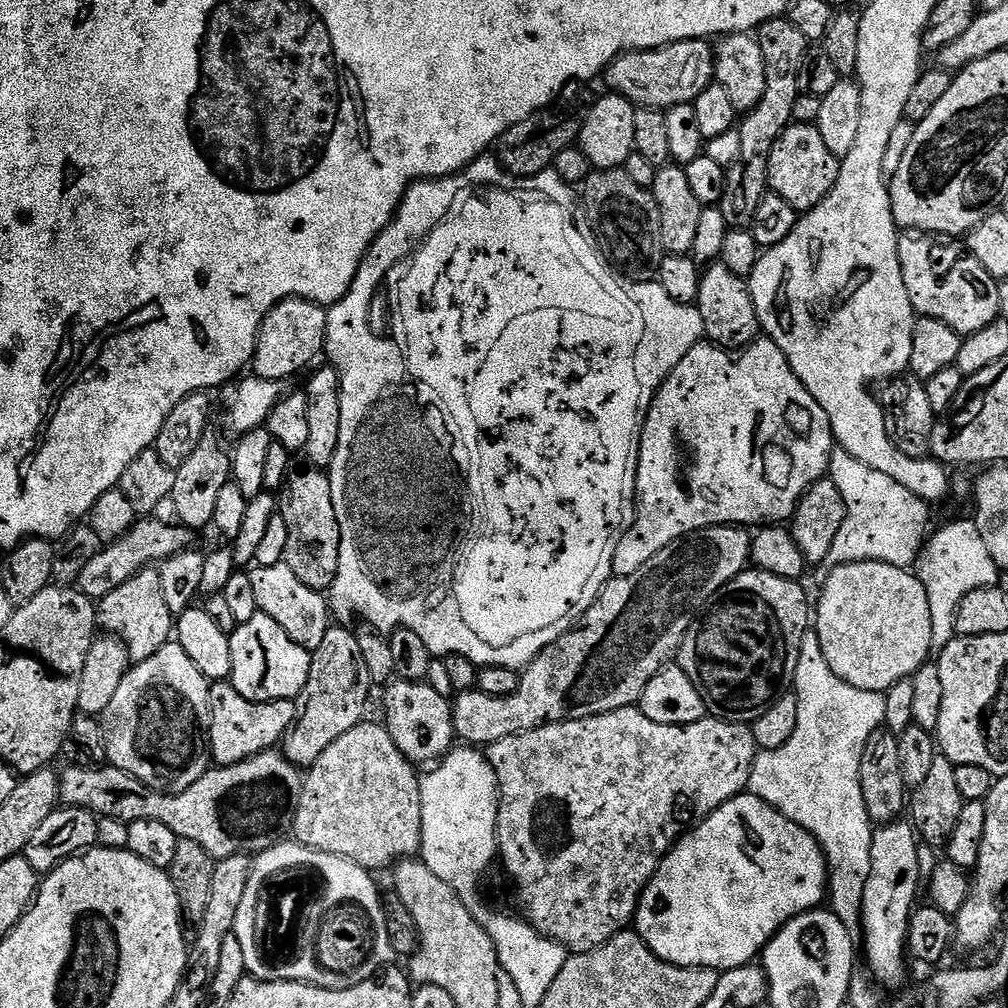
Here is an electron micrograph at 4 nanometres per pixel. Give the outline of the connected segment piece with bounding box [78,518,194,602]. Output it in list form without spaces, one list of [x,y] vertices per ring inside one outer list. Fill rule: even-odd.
[[[140,518],[136,525],[131,528],[122,538],[105,543],[90,562],[86,562],[86,567],[82,569],[78,581],[80,591],[85,592],[94,602],[102,601],[110,590],[118,590],[122,582],[130,582],[134,574],[138,574],[143,568],[159,565],[165,560],[169,560],[174,554],[187,552],[193,547],[193,529],[181,526],[179,523],[171,522],[167,524],[160,518]]]

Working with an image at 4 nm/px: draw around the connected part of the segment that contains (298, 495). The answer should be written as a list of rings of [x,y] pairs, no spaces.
[[[307,466],[308,468],[300,468],[297,470],[289,471],[288,479],[284,481],[282,489],[282,499],[278,504],[279,515],[283,516],[286,526],[288,527],[288,537],[286,538],[286,550],[284,551],[283,563],[290,566],[290,570],[294,570],[294,574],[298,574],[298,578],[302,578],[302,582],[306,582],[306,586],[310,586],[316,592],[324,592],[331,589],[332,583],[336,581],[338,574],[338,566],[340,565],[340,527],[338,526],[338,514],[334,514],[334,502],[330,494],[330,478],[327,471],[315,466]]]

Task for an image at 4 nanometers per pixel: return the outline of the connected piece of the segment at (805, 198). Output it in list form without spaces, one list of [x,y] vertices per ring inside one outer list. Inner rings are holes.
[[[791,123],[788,129],[774,142],[774,150],[770,150],[768,159],[768,187],[775,195],[786,198],[797,213],[809,212],[816,208],[834,190],[834,182],[838,182],[841,157],[834,155],[830,146],[817,130],[815,124]]]

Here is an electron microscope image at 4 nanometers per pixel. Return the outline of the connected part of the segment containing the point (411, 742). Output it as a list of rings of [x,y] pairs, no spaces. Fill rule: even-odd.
[[[396,678],[387,685],[386,691],[386,727],[390,738],[394,738],[394,744],[398,750],[402,750],[404,756],[413,764],[423,766],[427,760],[439,761],[452,751],[457,734],[452,725],[452,704],[449,697],[438,694],[438,690],[434,690],[424,680]]]

